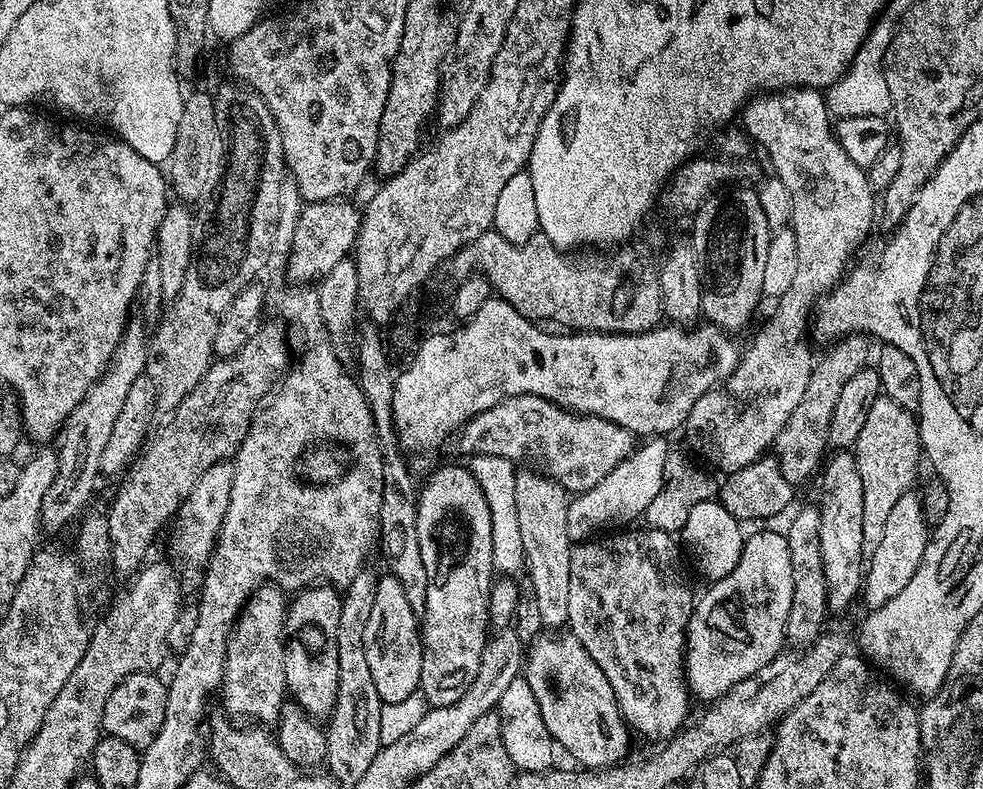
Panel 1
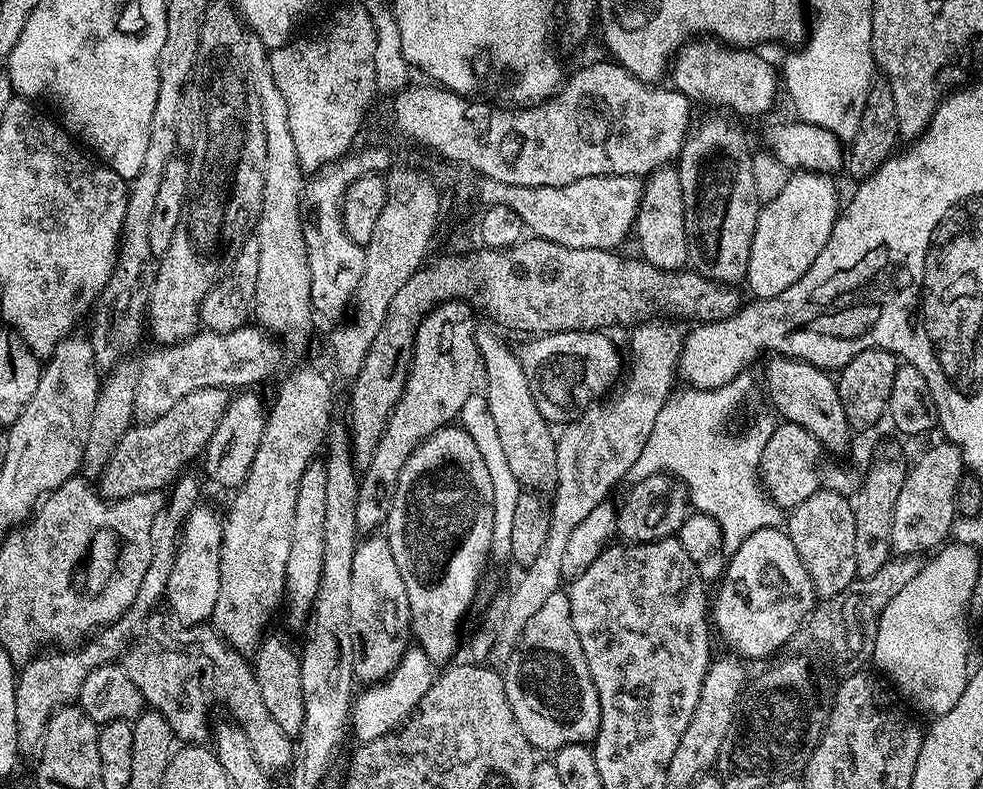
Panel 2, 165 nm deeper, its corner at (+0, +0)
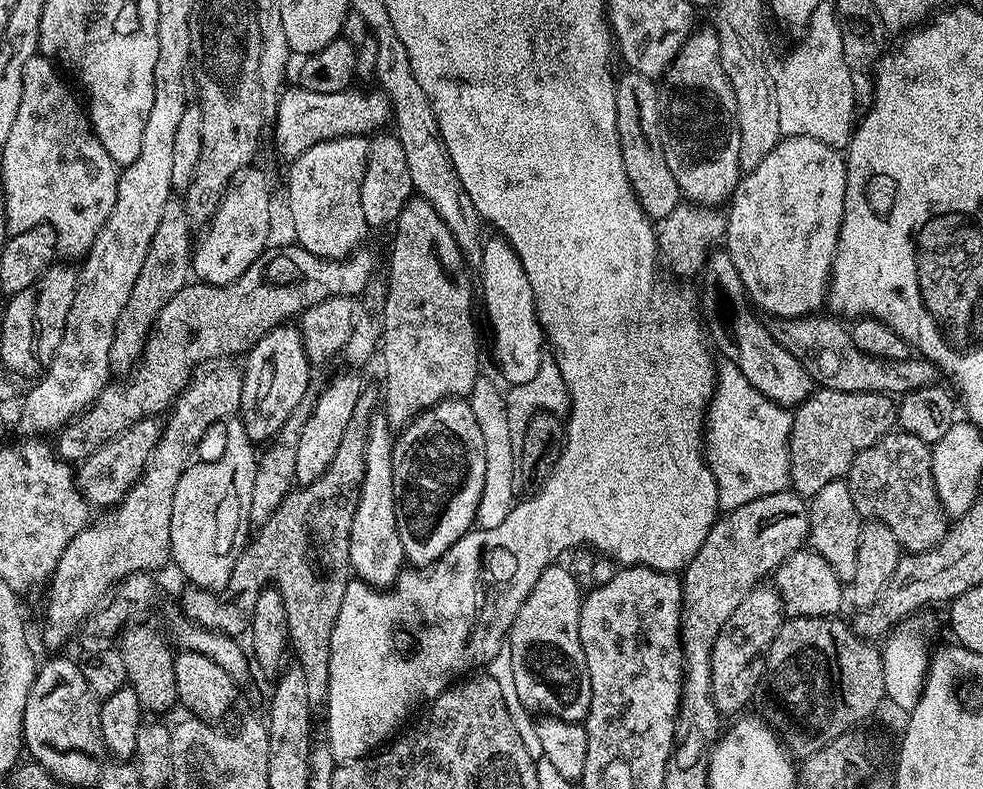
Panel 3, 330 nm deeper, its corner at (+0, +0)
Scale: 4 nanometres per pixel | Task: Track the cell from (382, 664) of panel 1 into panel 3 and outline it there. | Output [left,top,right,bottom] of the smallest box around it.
[350,414,406,588]

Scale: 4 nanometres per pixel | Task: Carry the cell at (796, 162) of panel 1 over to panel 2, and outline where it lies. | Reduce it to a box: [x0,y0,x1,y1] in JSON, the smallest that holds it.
[671,38,778,117]

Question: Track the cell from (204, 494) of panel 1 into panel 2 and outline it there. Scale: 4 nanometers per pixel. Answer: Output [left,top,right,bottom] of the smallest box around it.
[202,390,266,490]

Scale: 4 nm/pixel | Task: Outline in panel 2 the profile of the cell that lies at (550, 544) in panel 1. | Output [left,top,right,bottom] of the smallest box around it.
[476,326,556,494]

